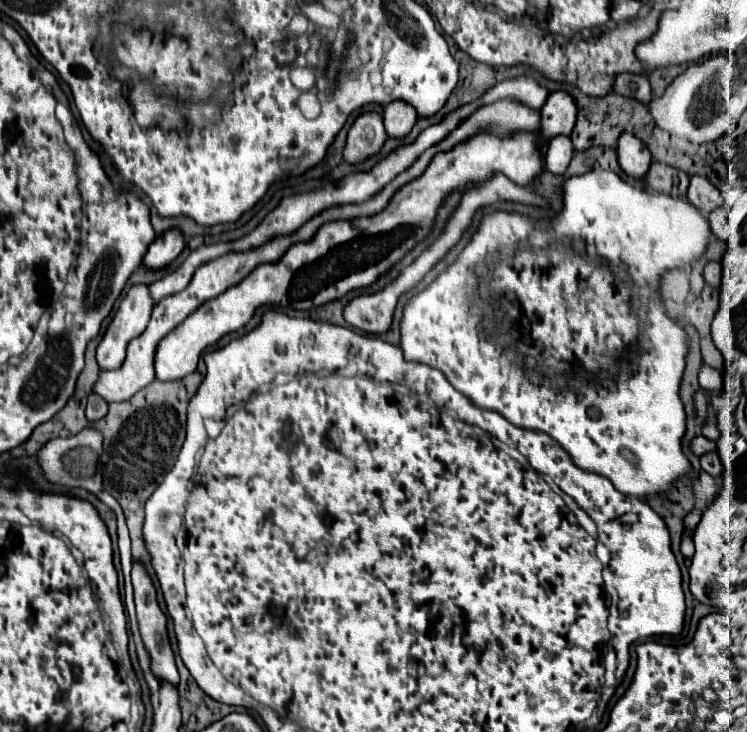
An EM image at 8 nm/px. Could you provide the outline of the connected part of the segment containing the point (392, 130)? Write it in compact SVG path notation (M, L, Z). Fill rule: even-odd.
M393 101L383 111L383 121L389 137L403 137L411 131L413 123L417 121L417 111L413 105L405 101Z

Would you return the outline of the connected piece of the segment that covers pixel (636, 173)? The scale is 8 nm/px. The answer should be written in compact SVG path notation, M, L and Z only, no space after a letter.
M621 133L617 141L617 155L619 165L625 173L629 173L631 177L645 177L651 165L651 153L641 139L631 133Z

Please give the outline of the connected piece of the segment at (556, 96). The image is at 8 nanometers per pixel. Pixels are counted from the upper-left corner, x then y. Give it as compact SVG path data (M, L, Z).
M553 91L547 103L541 107L541 129L539 143L557 135L571 135L577 119L575 99L567 91Z

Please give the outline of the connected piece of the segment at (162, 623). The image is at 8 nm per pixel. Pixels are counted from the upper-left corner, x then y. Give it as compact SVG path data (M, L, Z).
M133 561L131 577L133 577L133 589L135 589L135 605L137 605L139 629L141 629L143 643L145 643L149 655L151 655L153 673L155 673L159 679L177 685L177 683L179 683L179 673L177 673L177 667L175 667L175 657L173 657L173 649L171 649L171 641L169 641L169 633L167 633L167 617L165 617L165 613L159 609L153 581L151 581L151 577L149 577L149 573L147 573L147 569L145 569L145 565L143 565L141 561Z

